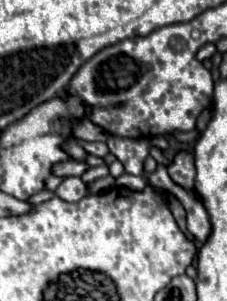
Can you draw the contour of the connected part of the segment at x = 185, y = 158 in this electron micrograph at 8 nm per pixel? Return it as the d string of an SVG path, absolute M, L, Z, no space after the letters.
M188 152L176 154L176 158L168 166L168 172L176 184L184 186L186 190L192 190L192 186L194 186L194 156Z

